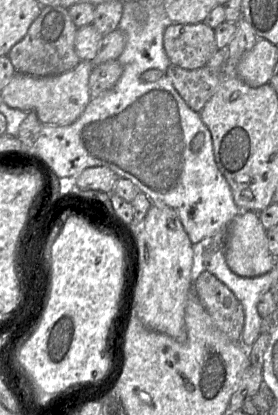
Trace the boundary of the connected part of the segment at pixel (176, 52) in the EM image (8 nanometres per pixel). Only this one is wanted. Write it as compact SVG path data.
M203 22L172 23L165 29L163 40L170 62L187 70L204 67L219 50L214 29Z

